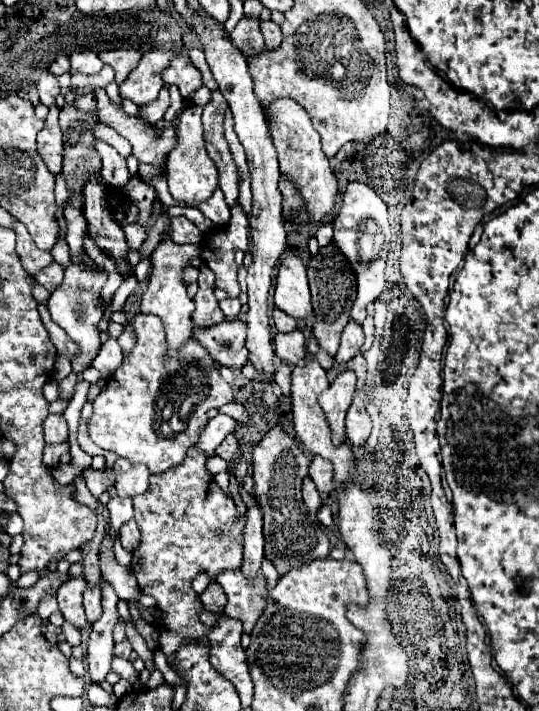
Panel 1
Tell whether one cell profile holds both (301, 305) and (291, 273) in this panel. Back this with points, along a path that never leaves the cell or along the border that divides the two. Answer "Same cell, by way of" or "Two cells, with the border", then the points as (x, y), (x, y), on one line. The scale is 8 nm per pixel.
Same cell, by way of (286, 291)

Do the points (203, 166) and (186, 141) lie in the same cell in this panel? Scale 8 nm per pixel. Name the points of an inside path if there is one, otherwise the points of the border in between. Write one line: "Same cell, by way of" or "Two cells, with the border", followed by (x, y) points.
Same cell, by way of (197, 164)

